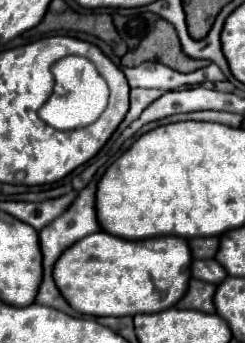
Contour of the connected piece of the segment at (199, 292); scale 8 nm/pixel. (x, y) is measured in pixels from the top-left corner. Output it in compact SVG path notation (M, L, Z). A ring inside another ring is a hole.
M192 279L190 285L188 285L186 295L180 299L180 303L176 307L180 307L180 309L196 309L196 311L204 311L204 313L216 313L216 307L212 303L214 291L216 291L216 285Z

